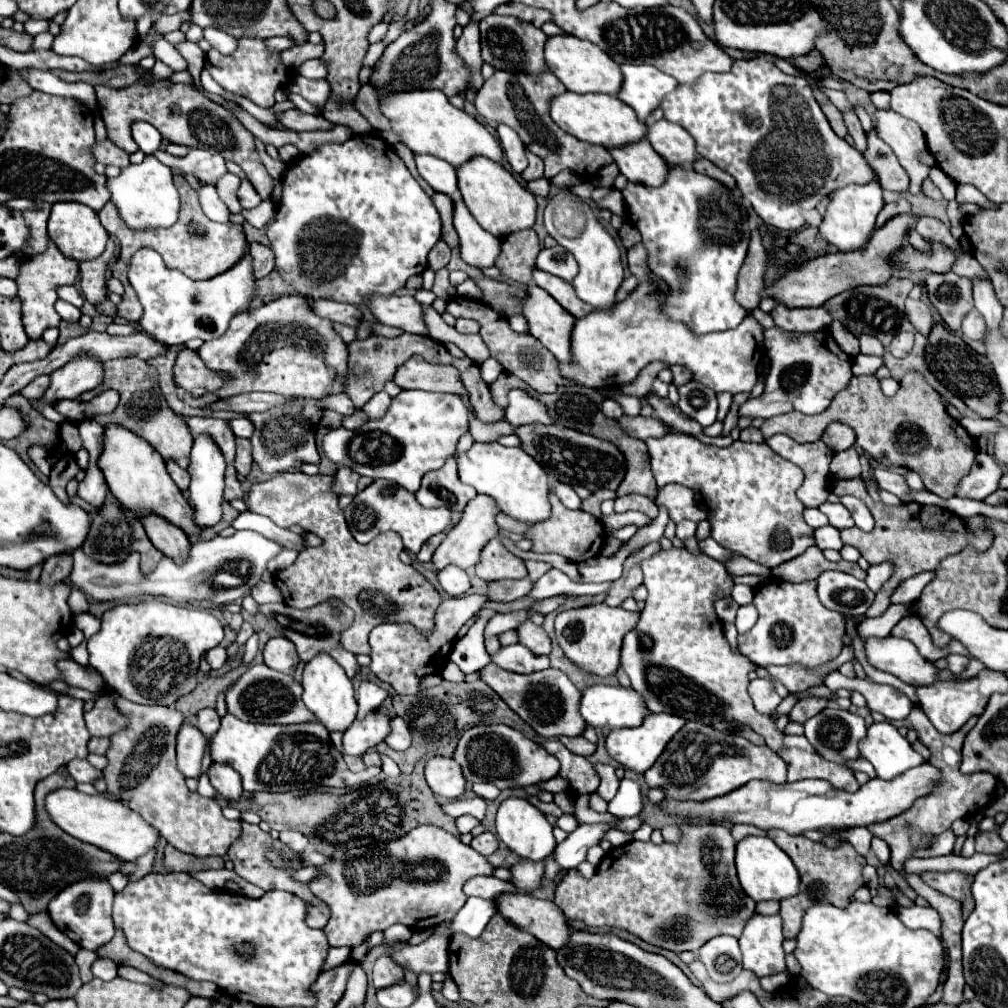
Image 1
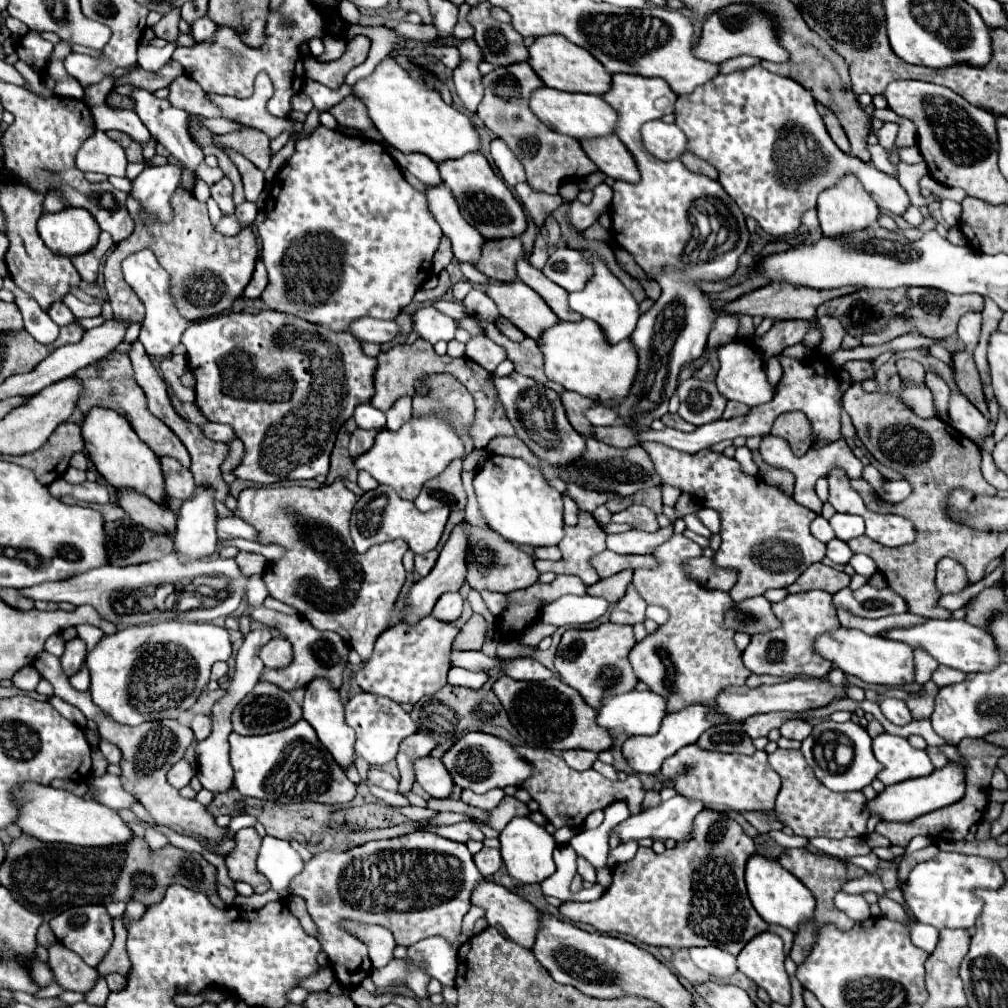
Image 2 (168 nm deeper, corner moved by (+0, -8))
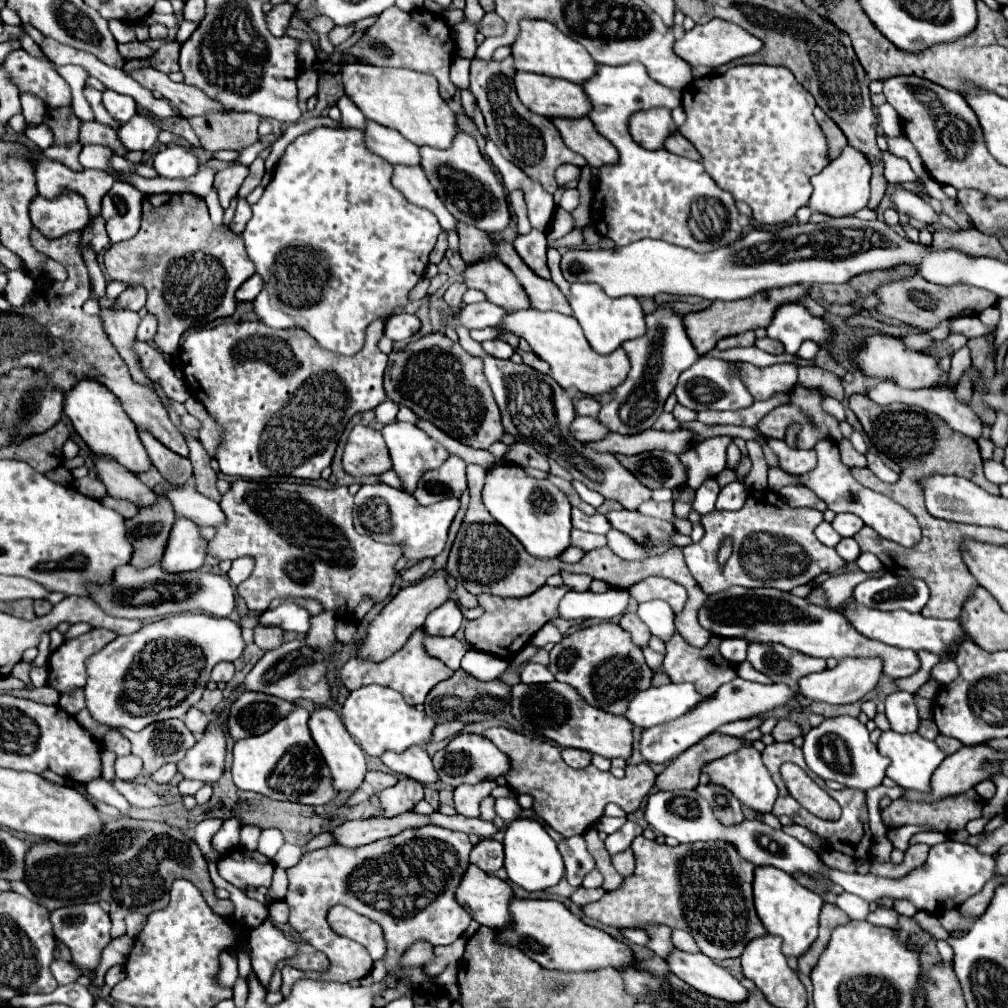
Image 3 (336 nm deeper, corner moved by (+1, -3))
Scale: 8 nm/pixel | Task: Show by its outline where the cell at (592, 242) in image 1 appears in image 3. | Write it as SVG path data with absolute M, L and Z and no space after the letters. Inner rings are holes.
M571 284L571 296L569 304L573 308L573 316L581 324L587 342L597 354L611 354L615 352L623 342L641 338L647 332L645 326L645 314L641 310L641 304L635 296L621 296L621 298L609 298L597 284Z

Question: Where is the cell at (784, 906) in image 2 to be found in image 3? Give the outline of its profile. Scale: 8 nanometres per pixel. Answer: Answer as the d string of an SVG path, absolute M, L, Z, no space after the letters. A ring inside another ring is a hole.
M755 868L753 892L757 916L763 922L767 934L779 936L783 940L781 952L787 958L803 956L815 942L823 898L817 892L801 886L793 876L787 876L787 872L779 872L777 868Z

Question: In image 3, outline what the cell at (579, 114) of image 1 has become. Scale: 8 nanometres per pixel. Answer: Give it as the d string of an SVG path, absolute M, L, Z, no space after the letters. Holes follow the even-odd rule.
M515 72L515 90L531 112L545 118L581 118L591 110L587 96L583 96L583 88L563 78Z

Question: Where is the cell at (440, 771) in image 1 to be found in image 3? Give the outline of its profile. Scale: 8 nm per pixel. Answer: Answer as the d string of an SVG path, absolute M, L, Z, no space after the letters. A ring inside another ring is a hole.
M411 746L401 754L383 752L381 762L387 768L391 768L393 772L403 774L403 776L407 776L411 780L417 780L421 784L433 784L433 782L439 780L437 772L435 772L435 768L431 764L429 754L419 746Z

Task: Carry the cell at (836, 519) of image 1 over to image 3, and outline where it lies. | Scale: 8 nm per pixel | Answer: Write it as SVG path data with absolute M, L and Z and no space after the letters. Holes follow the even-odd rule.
M837 514L831 524L833 524L835 532L839 532L843 538L855 536L865 526L863 520L859 516L855 516L855 514Z

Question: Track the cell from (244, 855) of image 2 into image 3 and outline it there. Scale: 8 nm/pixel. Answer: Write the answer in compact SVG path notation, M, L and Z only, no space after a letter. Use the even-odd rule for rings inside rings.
M235 848L219 862L219 874L239 890L271 886L273 862L257 850Z

